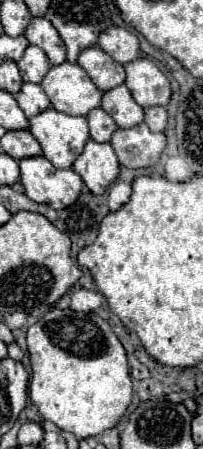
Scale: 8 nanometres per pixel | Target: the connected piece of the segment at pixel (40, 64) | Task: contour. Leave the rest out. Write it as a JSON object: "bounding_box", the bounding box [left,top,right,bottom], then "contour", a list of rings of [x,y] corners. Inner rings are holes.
{"bounding_box":[17,46,51,82],"contour":[[[27,46],[23,58],[17,62],[21,76],[25,82],[41,82],[43,76],[47,74],[47,70],[51,68],[45,52],[39,46]]]}

